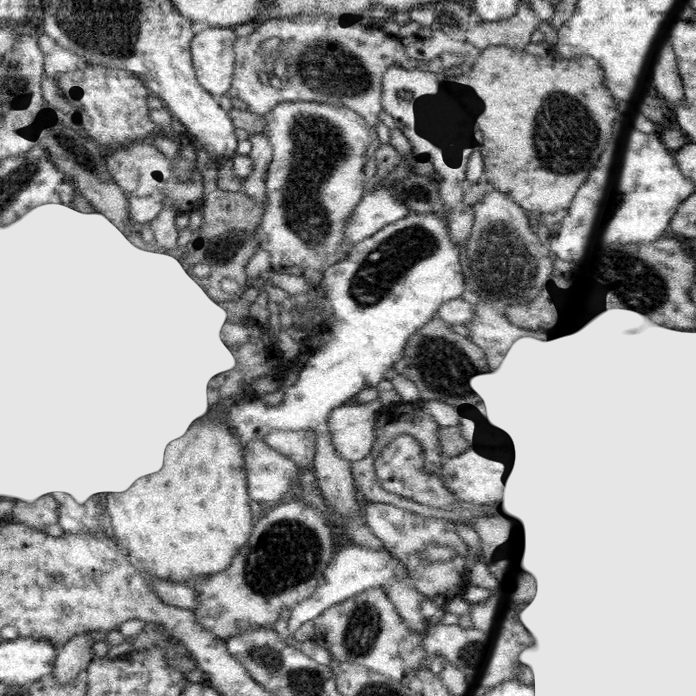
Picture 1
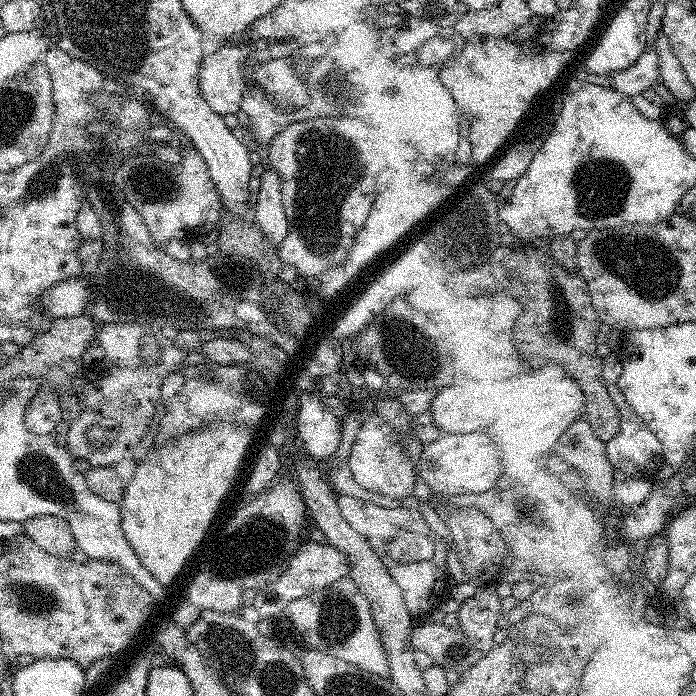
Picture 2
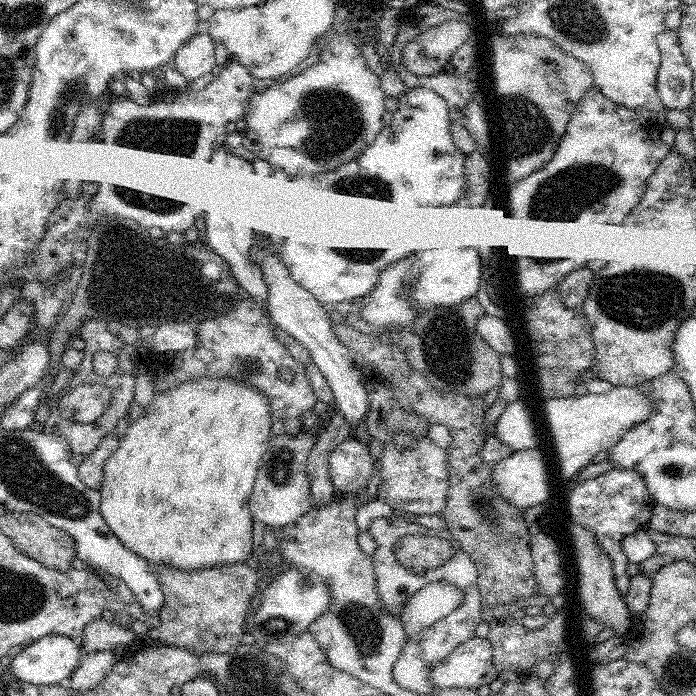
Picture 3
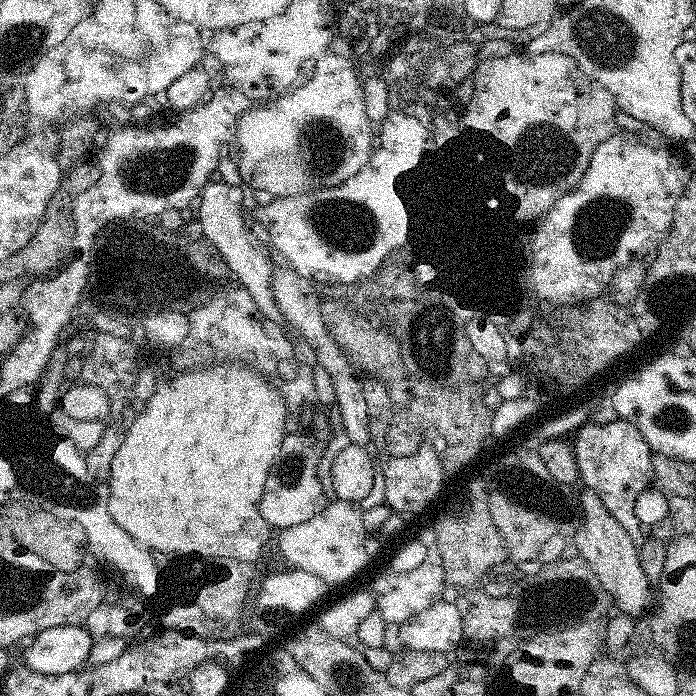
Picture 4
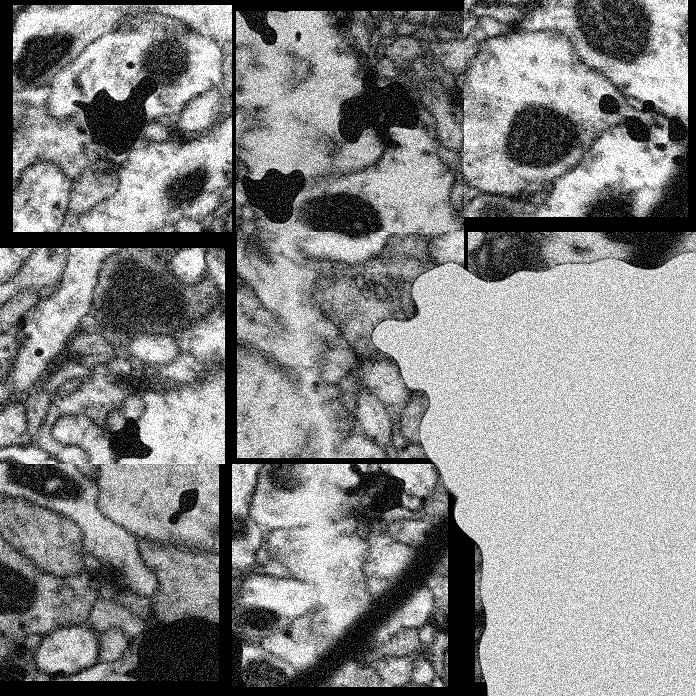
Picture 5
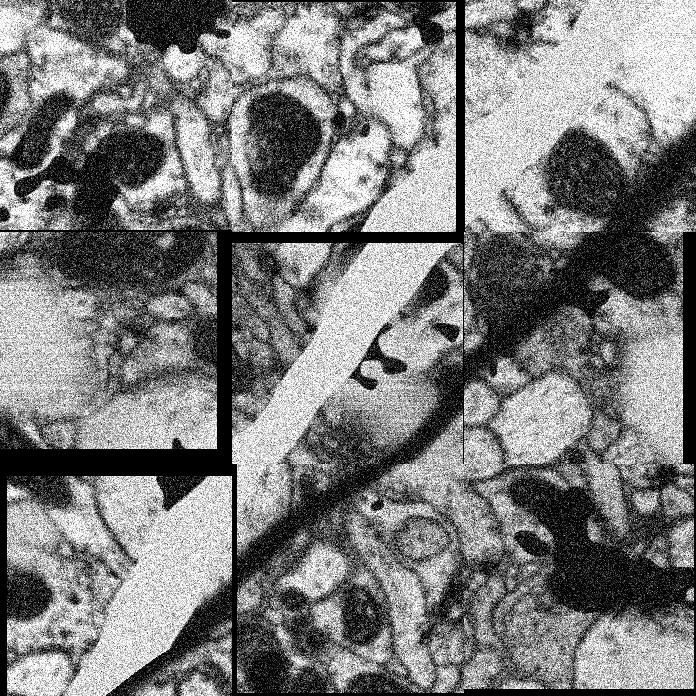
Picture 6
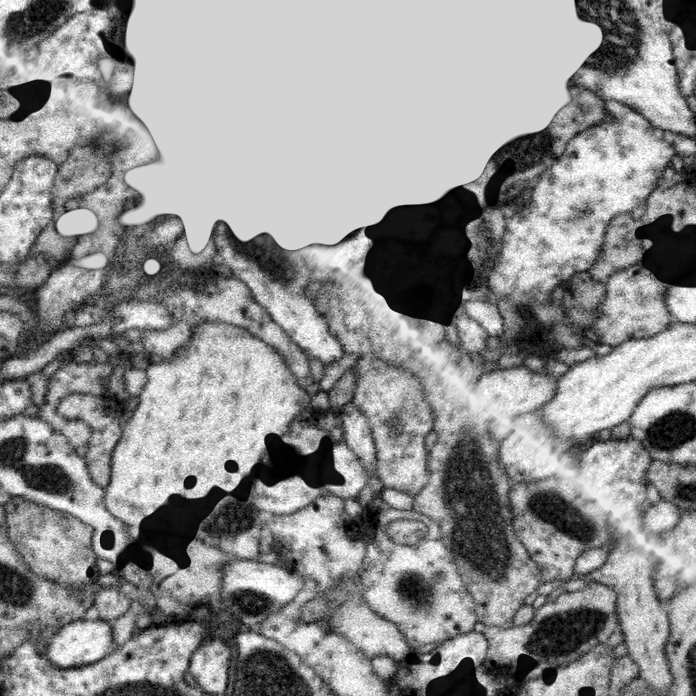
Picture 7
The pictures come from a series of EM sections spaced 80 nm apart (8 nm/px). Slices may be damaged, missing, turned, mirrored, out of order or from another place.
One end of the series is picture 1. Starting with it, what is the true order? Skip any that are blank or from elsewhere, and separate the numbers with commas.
1, 2, 6, 3, 4, 5, 7

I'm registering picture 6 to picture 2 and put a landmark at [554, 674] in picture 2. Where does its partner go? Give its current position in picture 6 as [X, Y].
[547, 653]

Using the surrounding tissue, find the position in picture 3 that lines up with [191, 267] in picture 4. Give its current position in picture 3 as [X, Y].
[197, 281]

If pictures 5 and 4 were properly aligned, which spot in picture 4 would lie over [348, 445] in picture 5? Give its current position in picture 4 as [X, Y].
[338, 460]

